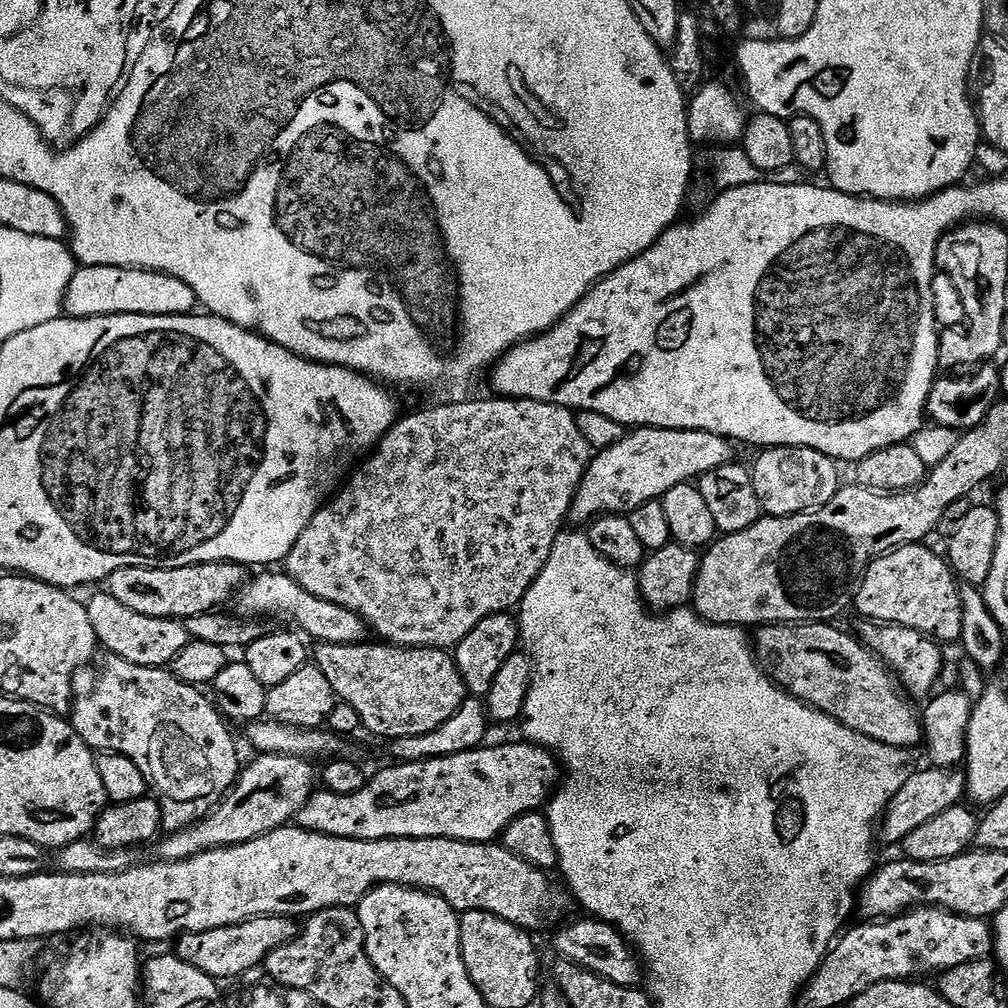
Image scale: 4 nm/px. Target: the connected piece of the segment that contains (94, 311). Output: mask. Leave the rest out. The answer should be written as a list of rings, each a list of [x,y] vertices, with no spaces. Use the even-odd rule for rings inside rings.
[[[80,266],[69,275],[68,289],[64,291],[63,311],[74,320],[94,318],[95,316],[113,316],[114,314],[146,314],[147,316],[186,316],[195,313],[198,301],[194,290],[165,272],[151,272],[148,268],[119,268],[118,266]]]

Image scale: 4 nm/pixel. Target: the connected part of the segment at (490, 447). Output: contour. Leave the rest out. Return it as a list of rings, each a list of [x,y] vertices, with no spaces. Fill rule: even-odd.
[[[469,398],[462,401],[461,404],[450,404],[447,402],[437,403],[437,408],[424,408],[421,412],[412,412],[401,415],[396,421],[396,425],[386,433],[376,445],[374,451],[351,473],[350,479],[325,503],[324,507],[319,508],[314,514],[314,518],[310,522],[310,526],[306,526],[306,530],[302,530],[302,538],[298,538],[298,542],[294,542],[294,550],[290,550],[286,561],[286,571],[288,575],[293,576],[298,583],[303,586],[310,594],[314,594],[318,598],[322,598],[326,602],[334,602],[334,606],[342,606],[346,610],[354,610],[354,614],[358,614],[366,621],[369,629],[373,633],[376,632],[381,641],[405,648],[442,648],[445,650],[455,649],[458,642],[462,642],[462,638],[466,638],[466,634],[470,634],[470,630],[474,630],[474,626],[478,626],[478,622],[482,622],[482,618],[490,618],[499,612],[512,612],[524,599],[525,594],[530,590],[533,582],[542,574],[542,570],[546,566],[546,562],[550,558],[550,554],[556,545],[556,539],[565,531],[566,521],[569,519],[572,511],[572,503],[576,497],[578,486],[582,482],[582,478],[588,469],[588,463],[592,461],[594,449],[590,446],[590,442],[586,442],[586,438],[582,434],[582,430],[578,428],[576,421],[576,412],[571,408],[563,408],[557,404],[550,402],[538,402],[537,400],[513,400],[511,398],[491,398],[492,400],[476,400],[477,398]]]

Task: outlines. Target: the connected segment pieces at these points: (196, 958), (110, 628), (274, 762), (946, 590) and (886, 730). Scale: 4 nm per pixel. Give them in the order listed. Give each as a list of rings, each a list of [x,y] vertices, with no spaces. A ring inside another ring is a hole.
[[[255,916],[234,926],[222,926],[218,930],[186,932],[174,944],[175,955],[182,962],[190,962],[198,970],[217,982],[224,982],[227,976],[244,976],[251,968],[267,961],[268,955],[278,946],[295,938],[298,924],[291,916]]]
[[[100,590],[97,596],[86,600],[86,607],[99,647],[103,651],[105,648],[105,653],[134,662],[134,666],[168,668],[174,658],[186,650],[190,637],[185,621],[143,616],[138,614],[138,610],[130,610],[130,606],[122,606],[122,602],[118,602],[118,598],[111,596],[107,590]]]
[[[260,754],[255,758],[257,760],[236,777],[236,783],[229,788],[227,796],[203,820],[197,820],[181,832],[165,835],[159,841],[159,859],[185,860],[215,848],[245,844],[255,836],[291,825],[299,817],[314,791],[313,761],[303,756],[282,754]]]
[[[923,543],[904,544],[885,556],[879,556],[862,578],[858,594],[854,597],[854,608],[864,615],[865,621],[906,626],[910,630],[918,630],[923,636],[929,636],[941,645],[955,645],[962,634],[960,584],[956,579],[956,573],[949,568],[947,559],[941,553],[939,556],[938,553],[924,547],[928,546]]]
[[[829,622],[826,624],[766,624],[757,627],[754,632],[754,651],[764,669],[769,676],[772,677],[772,681],[779,684],[785,692],[789,692],[790,695],[801,700],[804,704],[810,705],[815,708],[817,712],[826,714],[830,718],[834,718],[842,726],[846,726],[850,730],[854,730],[858,734],[862,734],[866,738],[871,740],[877,740],[879,744],[885,744],[891,748],[907,748],[909,750],[915,749],[915,744],[919,745],[922,740],[922,716],[915,708],[913,701],[910,699],[908,692],[904,690],[900,680],[897,679],[896,673],[876,655],[875,652],[871,652],[867,646],[865,646],[855,635],[852,636],[848,632],[843,632],[842,629],[836,628],[835,623]]]

